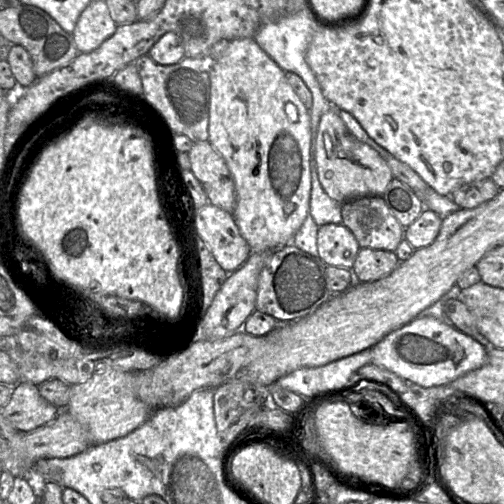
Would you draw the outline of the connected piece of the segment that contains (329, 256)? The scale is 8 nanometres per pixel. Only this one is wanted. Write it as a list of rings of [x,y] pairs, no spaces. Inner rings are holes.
[[[324,224],[317,232],[318,257],[327,266],[352,269],[360,247],[351,231],[343,224]]]

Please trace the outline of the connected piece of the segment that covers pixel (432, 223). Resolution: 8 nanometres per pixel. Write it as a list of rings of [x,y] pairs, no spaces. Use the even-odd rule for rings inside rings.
[[[425,208],[420,216],[404,231],[404,239],[415,249],[429,246],[436,239],[442,224],[440,215]]]

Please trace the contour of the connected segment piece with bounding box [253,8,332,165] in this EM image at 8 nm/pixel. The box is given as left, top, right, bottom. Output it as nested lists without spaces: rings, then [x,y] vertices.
[[[305,8],[293,15],[284,17],[276,22],[266,24],[258,29],[254,35],[254,40],[260,48],[284,71],[293,72],[300,76],[312,95],[312,107],[309,110],[310,129],[311,129],[311,149],[310,165],[316,164],[315,149],[316,135],[320,117],[332,105],[325,98],[322,89],[311,68],[306,62],[305,54],[311,42],[312,36],[317,29],[315,18]]]

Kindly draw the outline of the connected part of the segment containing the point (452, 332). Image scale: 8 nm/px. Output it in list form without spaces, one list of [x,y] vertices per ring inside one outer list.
[[[416,317],[372,347],[371,363],[428,388],[449,384],[458,377],[482,367],[486,356],[485,346],[472,336],[433,317]]]

